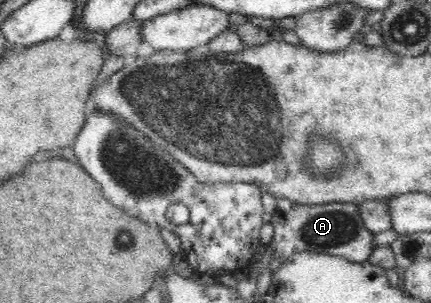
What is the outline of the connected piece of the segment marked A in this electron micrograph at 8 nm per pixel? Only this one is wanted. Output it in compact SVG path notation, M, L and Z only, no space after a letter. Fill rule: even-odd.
M292 202L288 211L275 211L270 223L274 227L274 238L270 242L270 247L274 249L272 257L284 262L294 253L309 251L363 263L377 247L373 242L375 233L365 227L355 203L307 205Z

